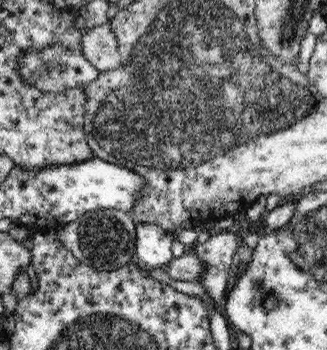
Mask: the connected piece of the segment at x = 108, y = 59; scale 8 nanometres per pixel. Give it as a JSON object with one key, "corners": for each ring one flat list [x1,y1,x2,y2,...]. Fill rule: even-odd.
{"corners":[[108,23,85,32,81,53,100,72,116,70,123,63,117,38]]}

